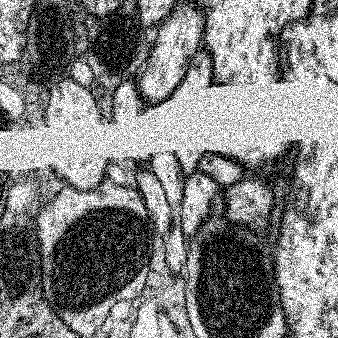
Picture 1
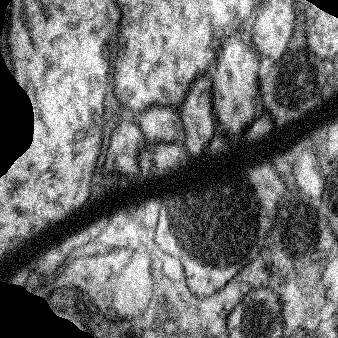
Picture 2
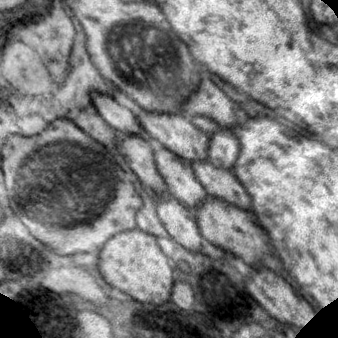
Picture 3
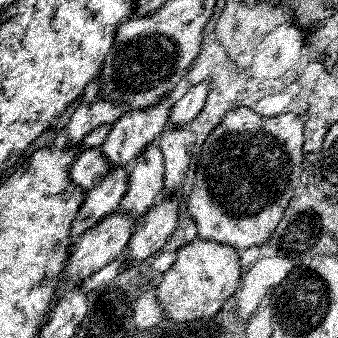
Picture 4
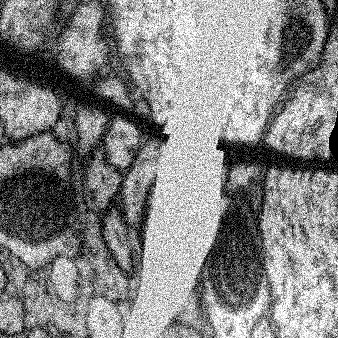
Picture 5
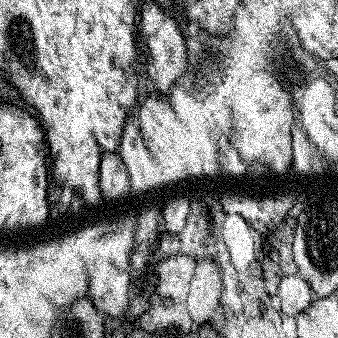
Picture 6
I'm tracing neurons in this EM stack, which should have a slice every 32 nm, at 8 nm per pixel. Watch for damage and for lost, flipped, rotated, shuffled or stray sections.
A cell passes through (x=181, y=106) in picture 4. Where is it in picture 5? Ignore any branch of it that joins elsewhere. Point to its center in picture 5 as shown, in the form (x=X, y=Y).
(x=114, y=230)

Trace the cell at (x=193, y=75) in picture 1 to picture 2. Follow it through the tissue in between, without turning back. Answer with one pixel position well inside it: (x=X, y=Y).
(x=197, y=117)

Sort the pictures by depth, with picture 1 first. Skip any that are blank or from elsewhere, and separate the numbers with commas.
1, 2, 3, 4, 5, 6

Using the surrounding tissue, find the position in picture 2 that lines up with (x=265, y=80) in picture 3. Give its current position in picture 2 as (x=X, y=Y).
(x=80, y=119)

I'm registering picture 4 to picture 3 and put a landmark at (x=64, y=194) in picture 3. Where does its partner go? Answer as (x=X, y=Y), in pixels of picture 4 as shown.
(x=246, y=183)

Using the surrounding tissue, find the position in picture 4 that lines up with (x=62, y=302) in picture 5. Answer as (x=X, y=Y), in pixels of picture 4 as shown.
(x=304, y=82)

